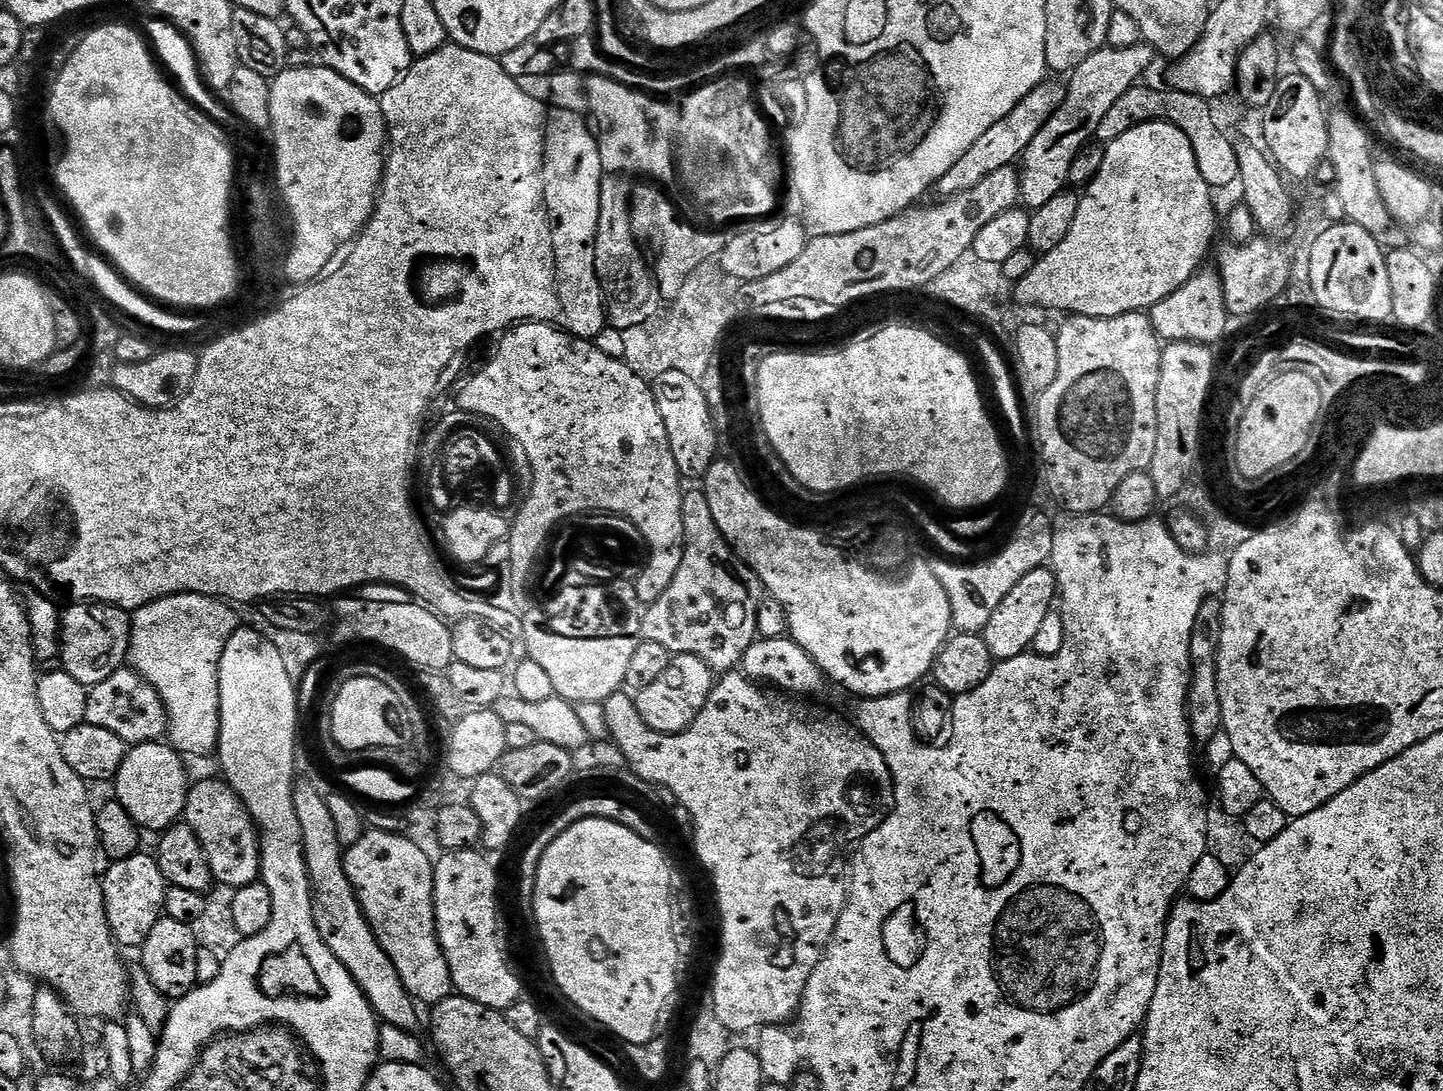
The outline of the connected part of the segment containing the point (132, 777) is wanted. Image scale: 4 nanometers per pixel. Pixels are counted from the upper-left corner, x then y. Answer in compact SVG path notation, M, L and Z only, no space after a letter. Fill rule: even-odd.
M167 742L129 747L114 781L114 796L141 829L148 831L149 828L155 834L160 834L183 817L190 787L184 764L185 757Z

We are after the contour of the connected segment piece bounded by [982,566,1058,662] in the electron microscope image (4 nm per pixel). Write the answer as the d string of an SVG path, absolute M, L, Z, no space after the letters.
M1051 567L1030 570L1030 574L1026 574L1026 578L1022 578L1022 582L1018 582L1018 586L1014 586L1014 590L1006 594L1006 598L1002 598L998 610L994 610L990 622L986 622L982 637L989 647L993 661L999 662L1025 655L1031 649L1046 614L1054 611L1057 600L1056 576Z

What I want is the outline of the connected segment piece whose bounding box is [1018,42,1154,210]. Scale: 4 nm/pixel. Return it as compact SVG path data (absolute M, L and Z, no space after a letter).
M1143 42L1125 48L1100 48L1086 62L1082 62L1070 74L1072 81L1067 81L1062 106L1038 130L1034 142L1025 150L1018 164L1020 173L1020 199L1023 207L1035 210L1046 205L1050 198L1069 187L1068 175L1080 156L1080 151L1088 144L1091 136L1095 137L1102 126L1102 118L1110 111L1110 106L1126 94L1126 90L1137 87L1140 75L1152 64L1154 50Z

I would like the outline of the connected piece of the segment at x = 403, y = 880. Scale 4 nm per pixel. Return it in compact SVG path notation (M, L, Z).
M375 830L365 831L364 836L358 838L358 842L347 845L343 857L345 874L349 876L356 891L361 910L376 936L376 941L397 968L405 990L421 1005L424 1003L428 1004L427 1006L434 1006L453 995L450 966L440 948L440 936L436 932L434 861L426 858L426 854L422 854L422 850L418 850L418 846L414 846L414 842L410 842L407 835Z

